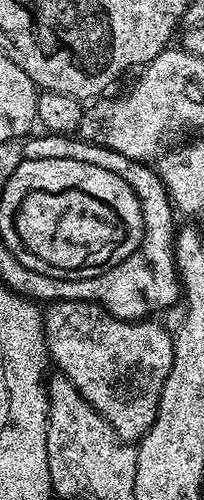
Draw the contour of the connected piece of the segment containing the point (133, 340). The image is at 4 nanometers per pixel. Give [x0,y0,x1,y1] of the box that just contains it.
[43,300,175,442]

